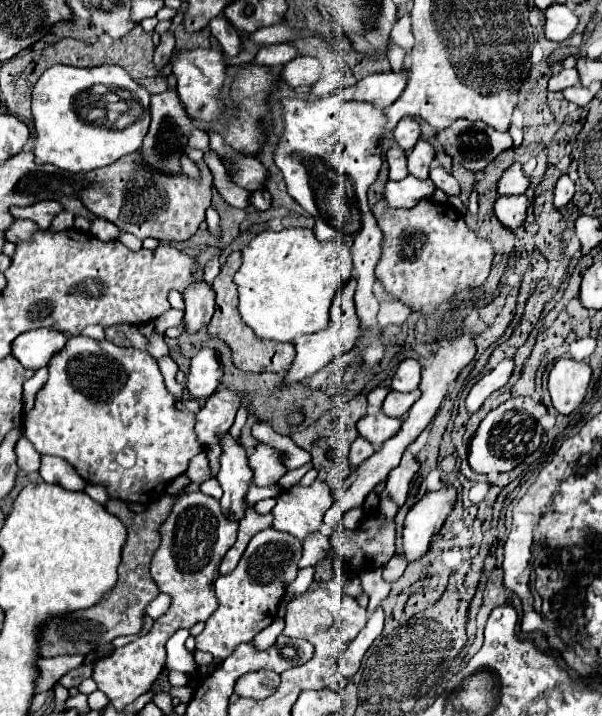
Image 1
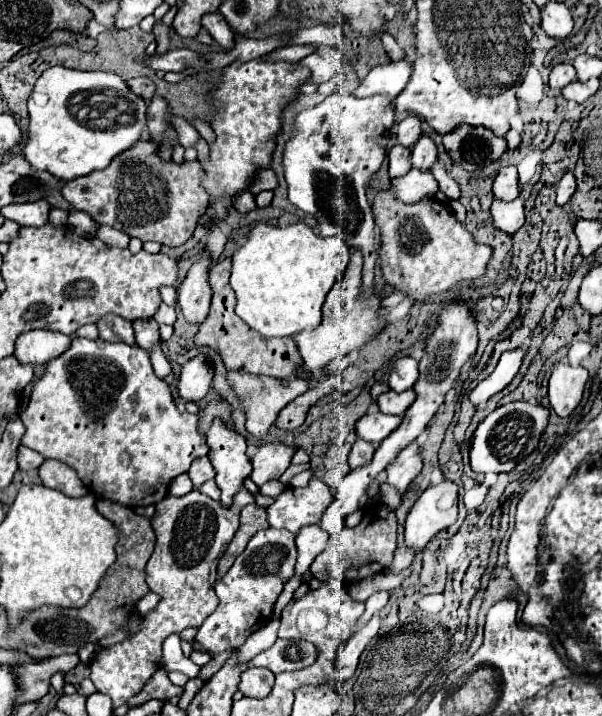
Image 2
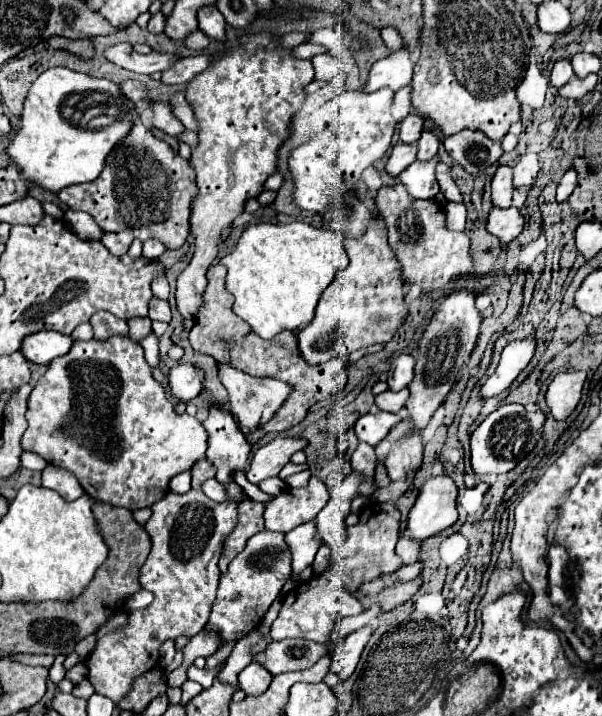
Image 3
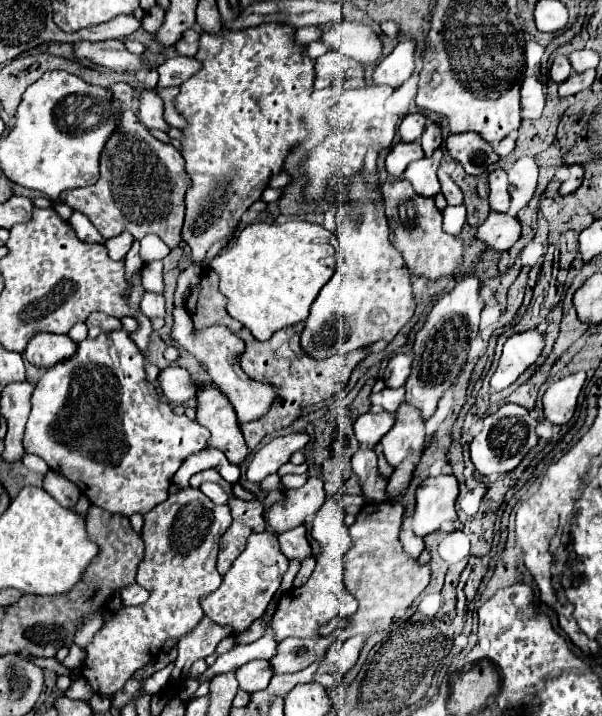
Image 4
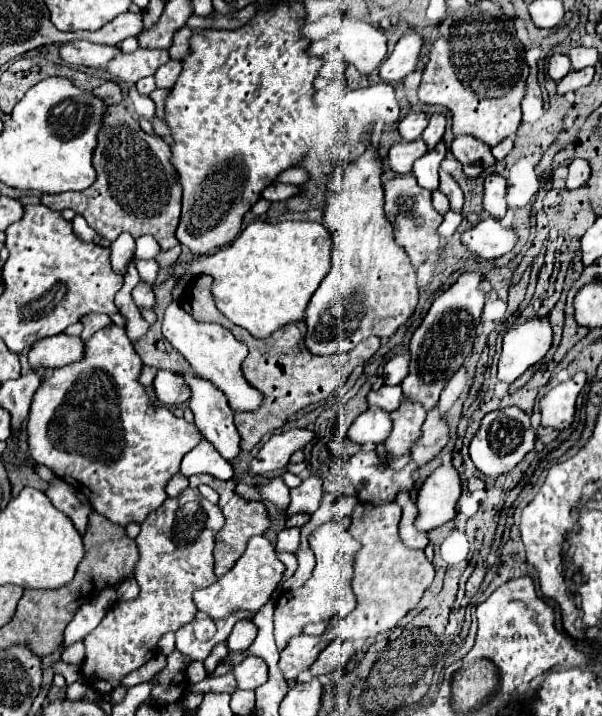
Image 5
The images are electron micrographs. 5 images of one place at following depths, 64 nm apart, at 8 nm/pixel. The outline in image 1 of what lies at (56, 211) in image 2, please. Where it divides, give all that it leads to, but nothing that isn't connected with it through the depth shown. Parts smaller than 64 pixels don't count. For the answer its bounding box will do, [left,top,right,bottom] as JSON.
[50,210,75,232]

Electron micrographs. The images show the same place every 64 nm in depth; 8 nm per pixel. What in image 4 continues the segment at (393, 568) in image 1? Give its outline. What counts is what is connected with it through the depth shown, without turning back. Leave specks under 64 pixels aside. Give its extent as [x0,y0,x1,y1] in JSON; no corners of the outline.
[400,528,424,558]

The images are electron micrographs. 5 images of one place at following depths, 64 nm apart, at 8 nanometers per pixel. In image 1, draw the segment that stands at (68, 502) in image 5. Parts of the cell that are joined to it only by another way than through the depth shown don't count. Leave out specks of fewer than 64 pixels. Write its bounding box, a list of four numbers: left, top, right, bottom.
[40,456,84,490]

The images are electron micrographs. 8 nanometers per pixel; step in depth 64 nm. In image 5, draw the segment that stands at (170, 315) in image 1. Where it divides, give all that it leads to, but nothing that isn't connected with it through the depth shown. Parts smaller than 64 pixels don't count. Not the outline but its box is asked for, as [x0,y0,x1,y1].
[132,282,156,310]

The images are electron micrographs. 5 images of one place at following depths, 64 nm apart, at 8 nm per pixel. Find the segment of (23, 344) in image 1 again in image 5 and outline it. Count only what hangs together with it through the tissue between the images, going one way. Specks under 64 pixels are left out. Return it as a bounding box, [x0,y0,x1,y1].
[28,336,84,368]

